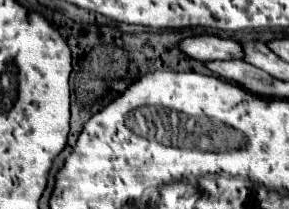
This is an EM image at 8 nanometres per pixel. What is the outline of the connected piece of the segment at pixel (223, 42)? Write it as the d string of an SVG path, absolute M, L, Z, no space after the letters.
M201 35L181 41L181 51L197 61L225 61L225 59L243 59L241 43L233 39L221 39L215 35Z

